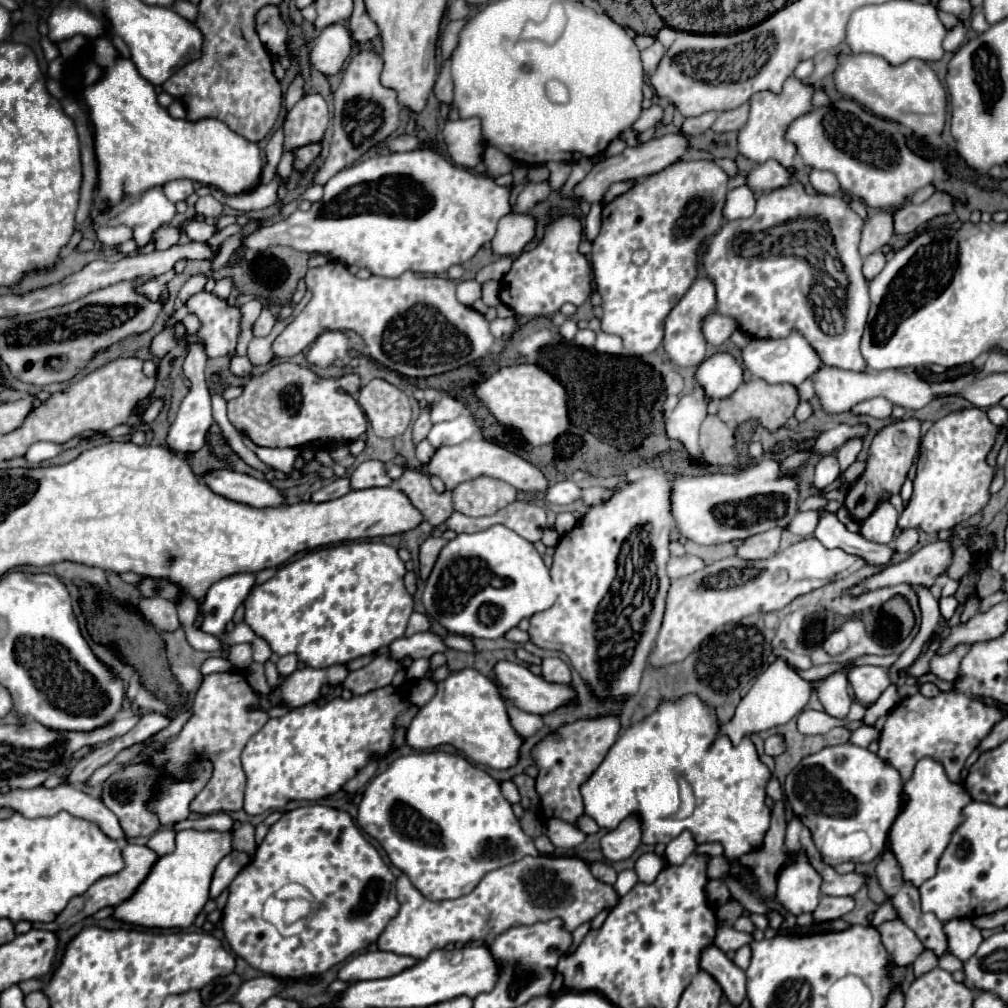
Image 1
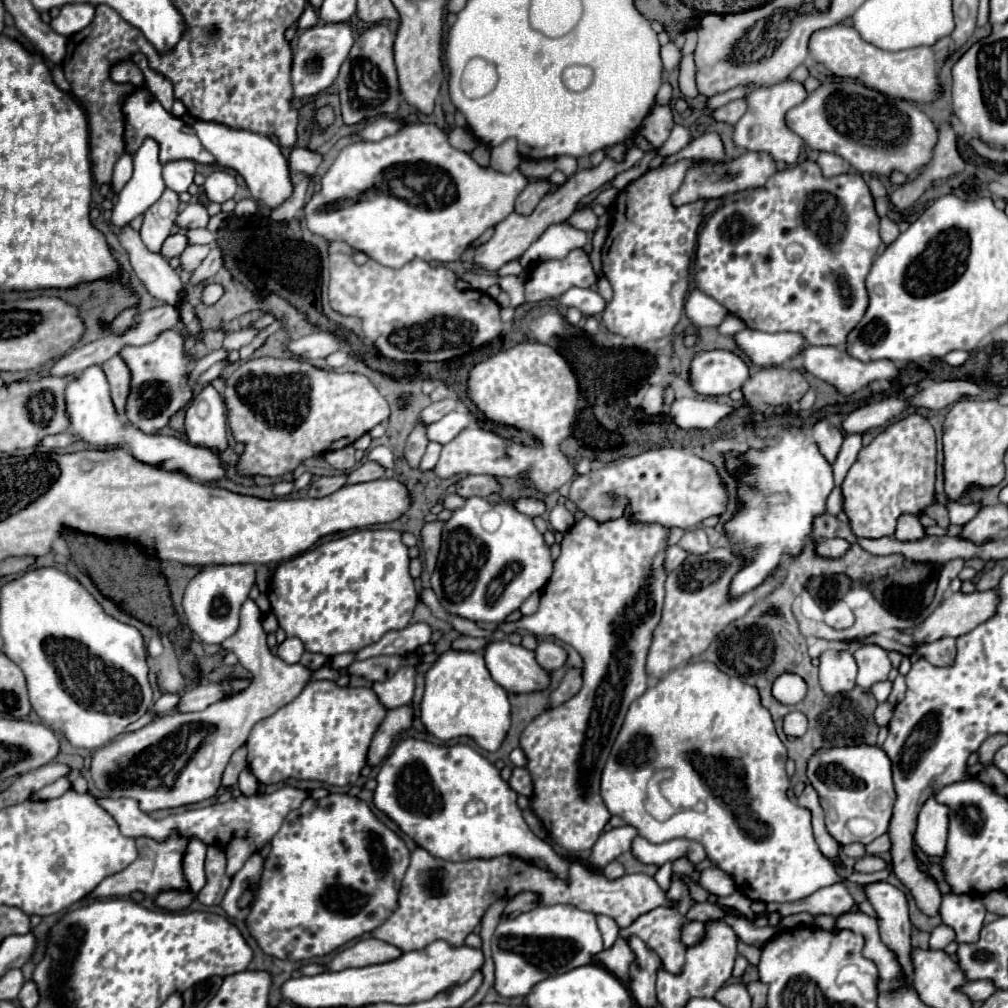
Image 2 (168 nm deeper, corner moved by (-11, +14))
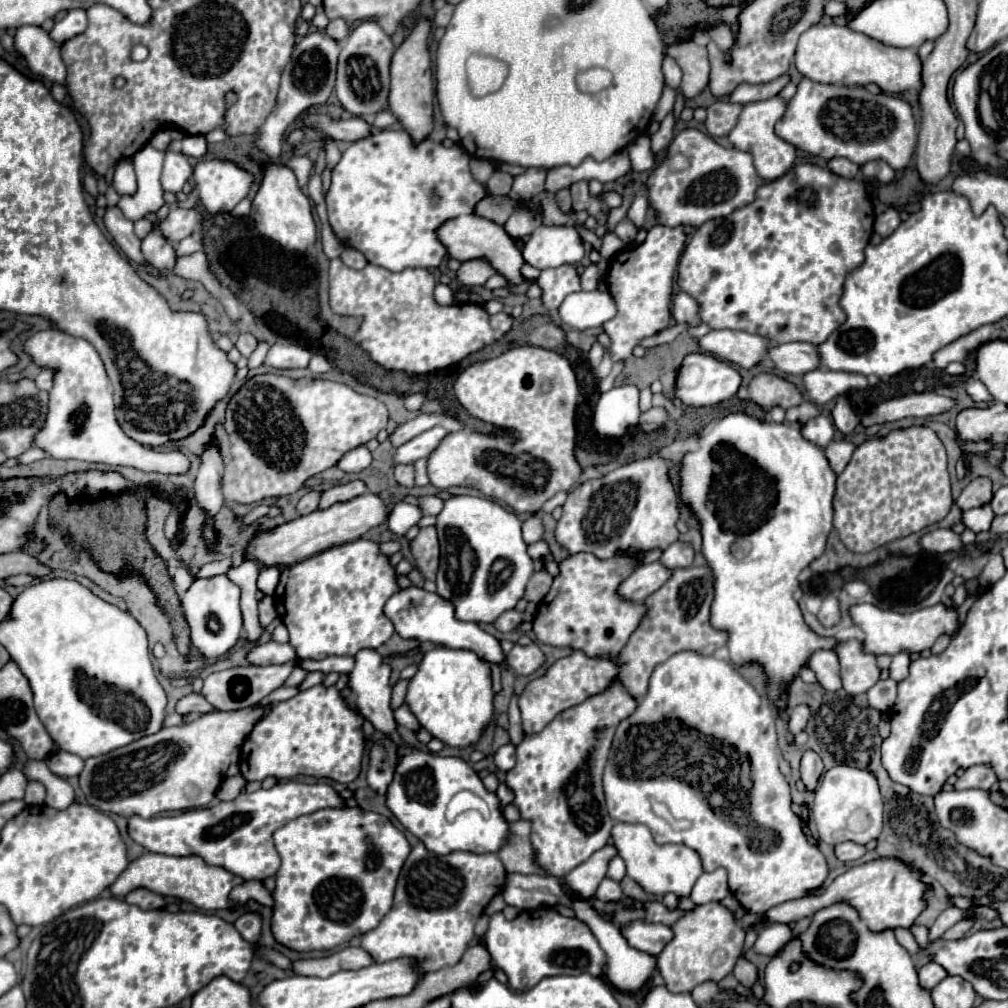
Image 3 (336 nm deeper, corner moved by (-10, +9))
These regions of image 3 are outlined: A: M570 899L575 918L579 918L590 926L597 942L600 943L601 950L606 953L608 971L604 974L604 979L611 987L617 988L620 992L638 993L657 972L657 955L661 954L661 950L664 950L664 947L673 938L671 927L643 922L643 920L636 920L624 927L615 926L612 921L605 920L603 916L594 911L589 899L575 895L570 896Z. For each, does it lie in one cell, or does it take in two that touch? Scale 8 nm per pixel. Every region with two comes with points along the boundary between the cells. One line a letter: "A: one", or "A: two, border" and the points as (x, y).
A: two, border (621, 927), (620, 932), (630, 945), (644, 952), (656, 955)

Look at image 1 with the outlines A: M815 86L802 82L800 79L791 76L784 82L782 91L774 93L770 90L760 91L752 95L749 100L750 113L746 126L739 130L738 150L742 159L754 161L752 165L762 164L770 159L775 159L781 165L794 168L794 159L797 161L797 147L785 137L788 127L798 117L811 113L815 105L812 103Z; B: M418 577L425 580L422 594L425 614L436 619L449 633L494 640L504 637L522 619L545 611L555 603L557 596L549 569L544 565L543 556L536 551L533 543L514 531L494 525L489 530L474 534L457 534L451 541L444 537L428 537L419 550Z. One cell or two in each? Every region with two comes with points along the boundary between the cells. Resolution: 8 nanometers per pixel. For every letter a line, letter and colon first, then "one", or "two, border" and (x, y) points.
A: one
B: two, border (449, 540), (441, 548), (426, 580)

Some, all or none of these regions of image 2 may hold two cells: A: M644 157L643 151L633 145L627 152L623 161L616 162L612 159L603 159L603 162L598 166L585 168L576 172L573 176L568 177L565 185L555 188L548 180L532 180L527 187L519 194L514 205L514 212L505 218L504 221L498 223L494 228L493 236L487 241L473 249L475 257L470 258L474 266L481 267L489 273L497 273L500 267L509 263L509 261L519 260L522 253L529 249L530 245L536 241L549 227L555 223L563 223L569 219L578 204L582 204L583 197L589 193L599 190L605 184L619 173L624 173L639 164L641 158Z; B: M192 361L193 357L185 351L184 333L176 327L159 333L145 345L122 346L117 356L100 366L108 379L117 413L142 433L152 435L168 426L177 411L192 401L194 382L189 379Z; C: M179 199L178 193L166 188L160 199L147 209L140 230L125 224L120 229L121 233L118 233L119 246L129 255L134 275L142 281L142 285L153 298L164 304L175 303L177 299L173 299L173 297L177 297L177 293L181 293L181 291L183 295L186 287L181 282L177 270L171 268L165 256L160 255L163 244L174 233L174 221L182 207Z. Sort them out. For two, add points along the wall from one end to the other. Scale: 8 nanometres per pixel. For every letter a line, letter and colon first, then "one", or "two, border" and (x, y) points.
A: two, border (553, 190), (550, 190), (529, 214), (521, 215), (513, 212)
B: two, border (119, 354), (129, 371), (129, 390), (125, 397), (124, 405), (125, 418)
C: two, border (140, 230), (139, 235), (142, 242), (151, 251), (159, 253)

